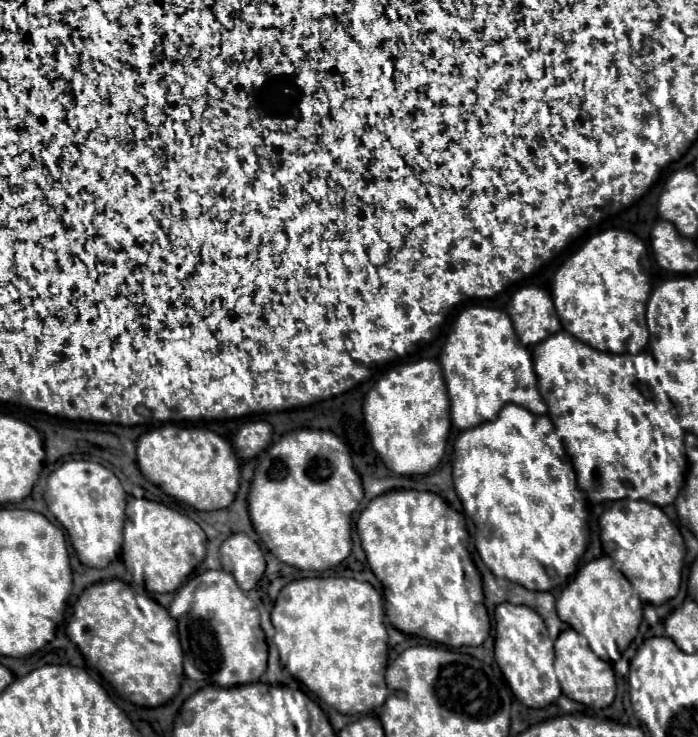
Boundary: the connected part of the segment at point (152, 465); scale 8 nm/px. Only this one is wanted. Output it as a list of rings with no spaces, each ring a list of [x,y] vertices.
[[[160,425],[144,433],[136,443],[138,467],[142,475],[158,485],[166,495],[198,509],[216,511],[228,507],[240,487],[240,463],[232,445],[210,429]]]

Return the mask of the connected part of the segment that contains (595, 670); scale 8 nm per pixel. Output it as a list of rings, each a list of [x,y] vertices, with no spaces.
[[[572,629],[562,631],[558,635],[556,643],[554,643],[554,651],[556,651],[556,661],[554,661],[556,677],[560,681],[562,693],[568,699],[584,703],[584,705],[588,705],[592,709],[604,709],[604,707],[608,707],[614,701],[616,681],[614,681],[612,665],[602,661],[600,657],[596,657],[582,635],[578,635]]]

